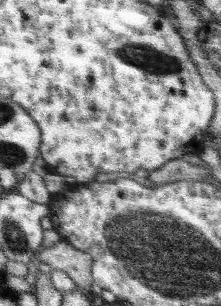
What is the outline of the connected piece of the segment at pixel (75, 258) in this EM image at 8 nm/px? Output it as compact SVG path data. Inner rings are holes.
M64 239L52 247L39 252L40 262L48 264L52 270L64 271L74 281L78 289L88 290L92 287L91 268L94 263L90 254L86 254L70 245Z

